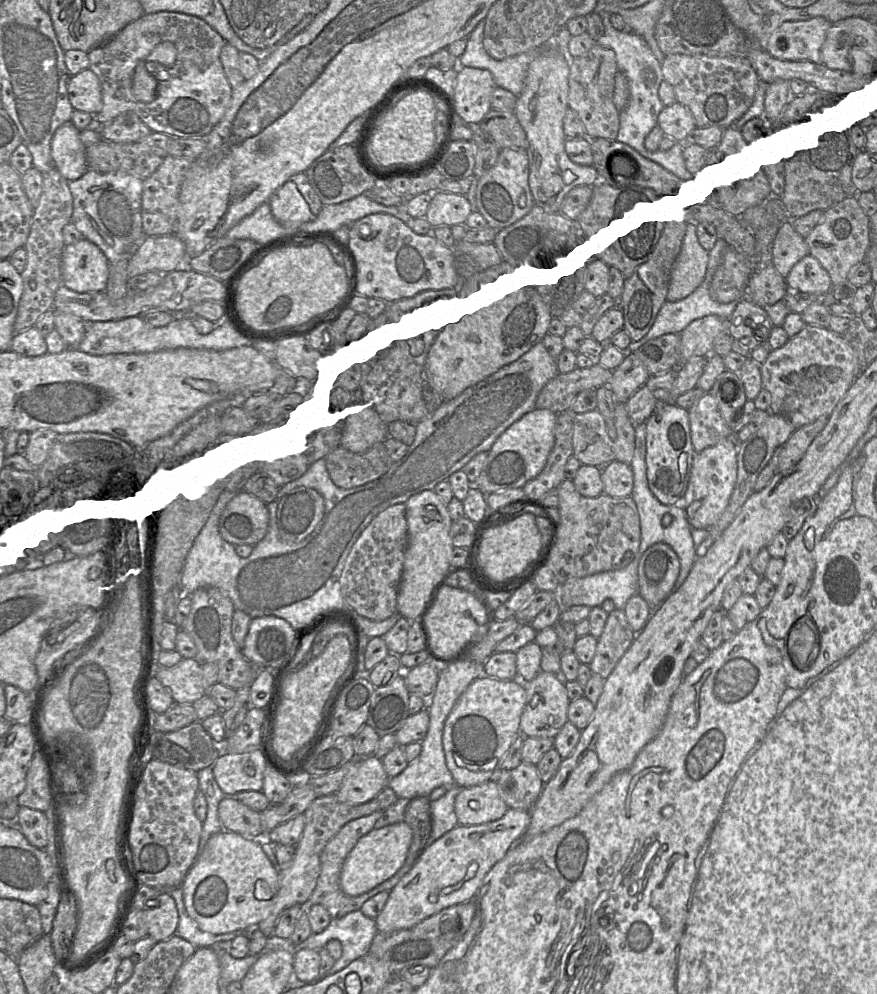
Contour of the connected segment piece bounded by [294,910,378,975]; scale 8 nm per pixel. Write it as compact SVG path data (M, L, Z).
M356 910L341 918L332 919L322 932L312 933L294 950L305 948L319 950L325 947L329 940L339 940L342 944L342 955L338 960L335 960L328 972L329 975L332 975L369 953L372 940L377 932L375 919Z

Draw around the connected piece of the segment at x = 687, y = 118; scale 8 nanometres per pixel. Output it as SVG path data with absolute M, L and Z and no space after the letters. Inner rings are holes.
M680 103L663 108L658 116L658 126L665 137L673 139L677 145L687 145L691 135L698 129L692 112Z

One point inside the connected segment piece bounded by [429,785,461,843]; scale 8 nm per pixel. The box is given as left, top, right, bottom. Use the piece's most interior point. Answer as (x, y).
(443, 818)

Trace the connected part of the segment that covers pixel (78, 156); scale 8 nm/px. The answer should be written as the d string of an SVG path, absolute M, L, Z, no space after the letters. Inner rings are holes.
M68 121L55 131L51 140L53 166L68 181L76 180L88 171L86 147L80 139L80 130Z

